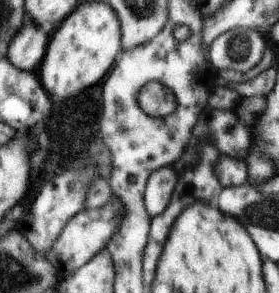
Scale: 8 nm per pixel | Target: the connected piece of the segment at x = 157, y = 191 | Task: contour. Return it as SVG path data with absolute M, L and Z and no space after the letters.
M172 167L158 169L149 177L144 192L144 201L146 209L152 217L162 213L168 207L176 181L178 181L178 175Z

